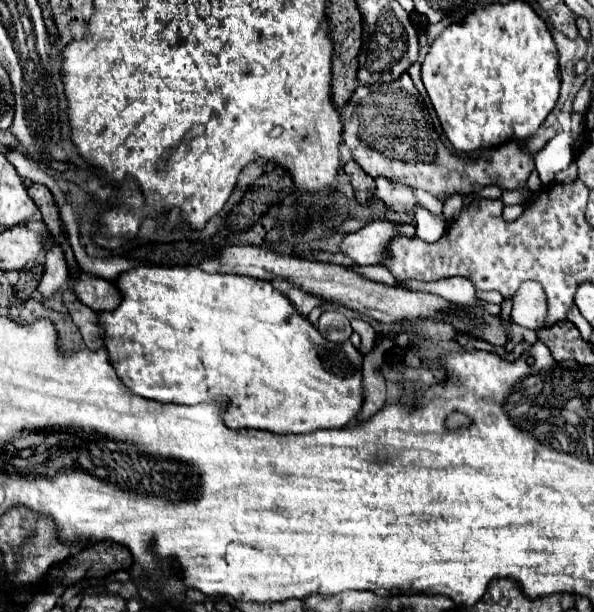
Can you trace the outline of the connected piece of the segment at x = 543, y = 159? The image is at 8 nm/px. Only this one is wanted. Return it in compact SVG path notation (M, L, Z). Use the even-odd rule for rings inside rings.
M559 132L553 140L545 144L541 152L535 154L535 168L543 186L555 182L555 174L565 170L573 162L573 140L577 136L573 132Z

